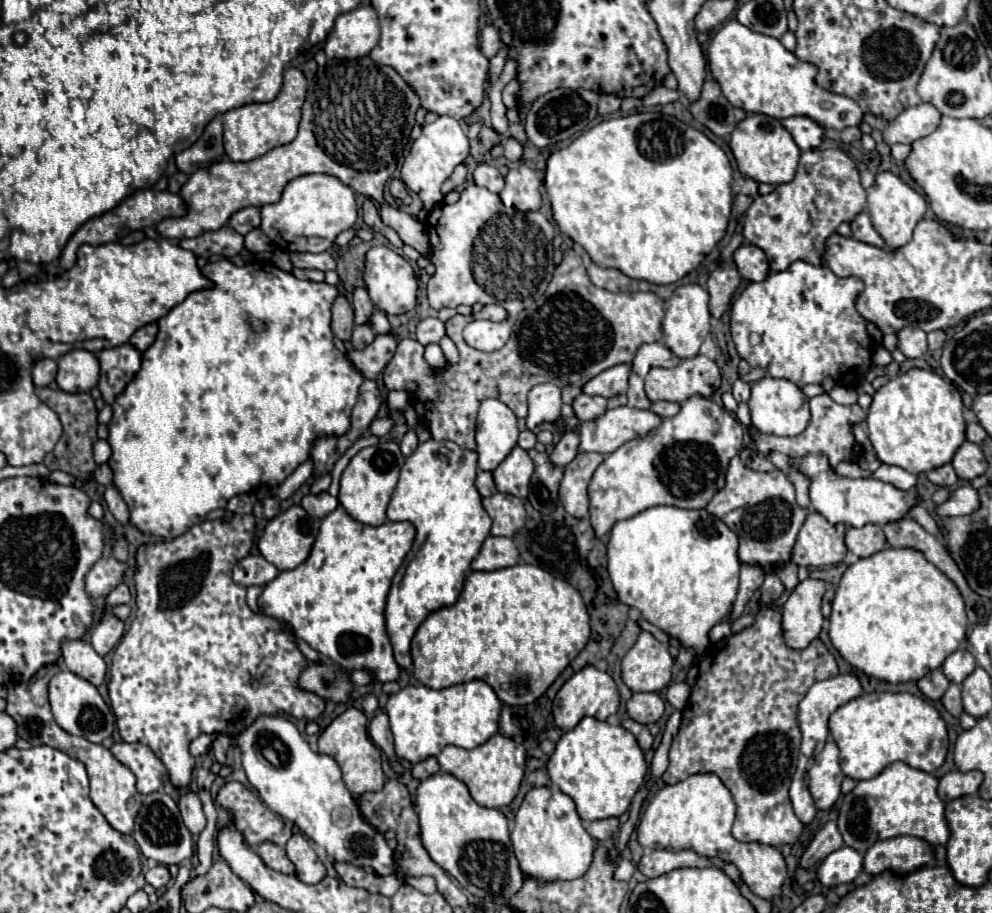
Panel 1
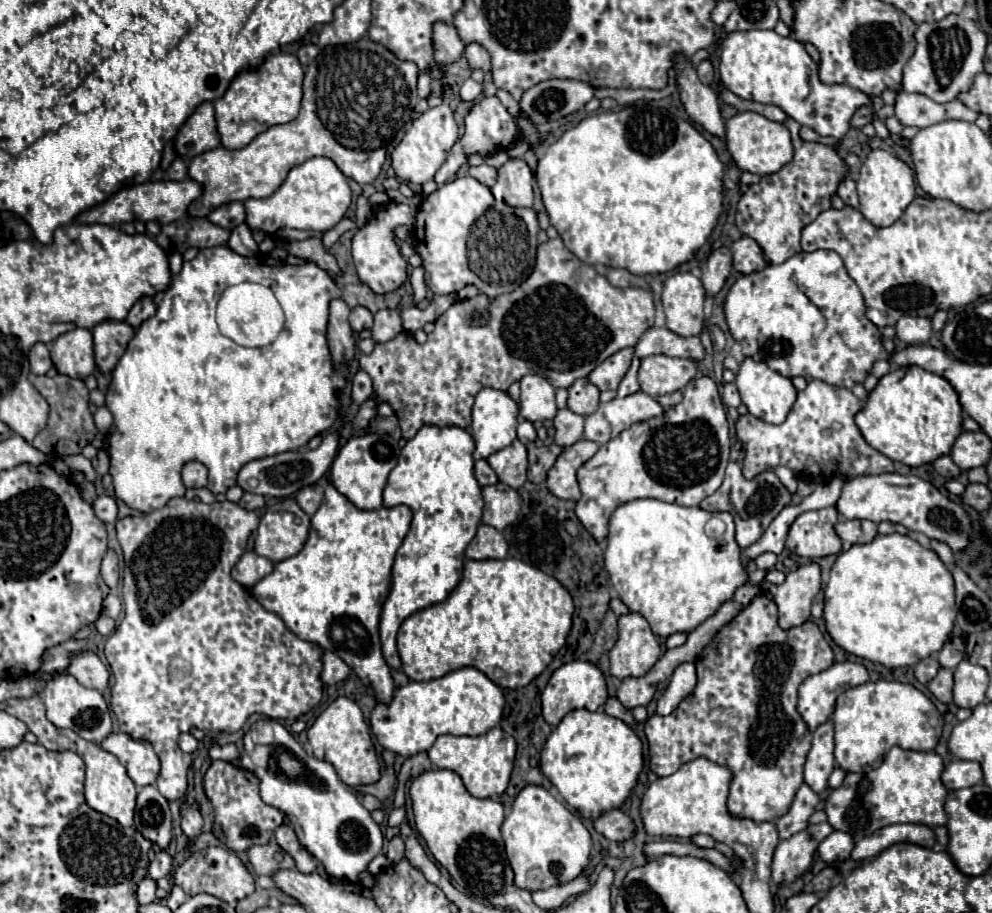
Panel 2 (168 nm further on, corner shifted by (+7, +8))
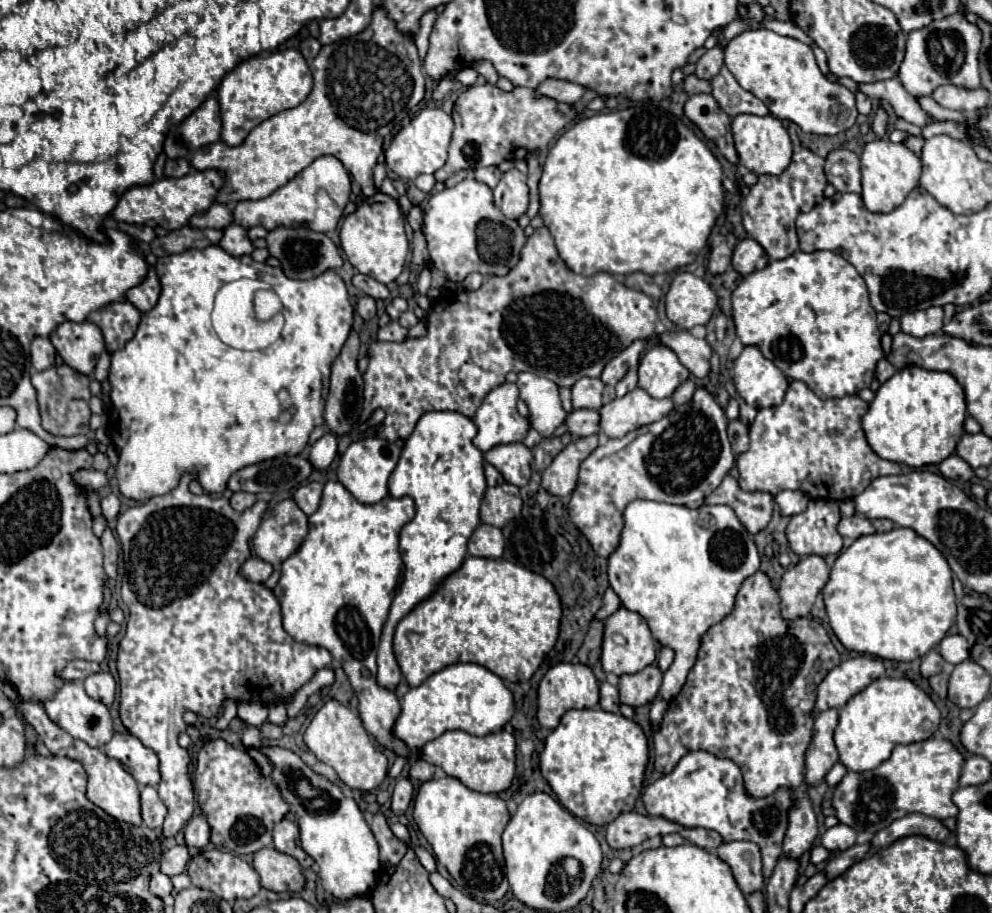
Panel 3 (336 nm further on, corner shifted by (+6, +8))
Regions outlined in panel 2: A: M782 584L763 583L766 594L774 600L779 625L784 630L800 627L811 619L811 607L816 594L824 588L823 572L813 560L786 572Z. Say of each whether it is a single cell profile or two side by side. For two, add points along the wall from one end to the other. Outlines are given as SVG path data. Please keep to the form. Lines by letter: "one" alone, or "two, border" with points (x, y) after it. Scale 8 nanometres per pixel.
A: one

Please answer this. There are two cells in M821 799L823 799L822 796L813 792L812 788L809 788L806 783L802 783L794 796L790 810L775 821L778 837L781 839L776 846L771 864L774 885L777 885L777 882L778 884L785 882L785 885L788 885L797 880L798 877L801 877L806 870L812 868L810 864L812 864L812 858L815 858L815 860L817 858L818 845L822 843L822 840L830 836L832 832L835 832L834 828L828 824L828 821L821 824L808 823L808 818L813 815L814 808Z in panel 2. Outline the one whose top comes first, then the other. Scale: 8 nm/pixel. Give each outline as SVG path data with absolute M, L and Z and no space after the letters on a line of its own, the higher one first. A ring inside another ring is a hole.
M802 783L794 796L790 810L775 821L778 837L785 840L805 830L809 825L808 818L813 815L814 808L821 799L822 796L813 792L806 783Z
M828 821L821 824L809 824L805 830L791 838L779 841L773 854L771 875L774 885L790 884L801 877L812 866L812 858L817 858L818 845L822 843L834 828Z

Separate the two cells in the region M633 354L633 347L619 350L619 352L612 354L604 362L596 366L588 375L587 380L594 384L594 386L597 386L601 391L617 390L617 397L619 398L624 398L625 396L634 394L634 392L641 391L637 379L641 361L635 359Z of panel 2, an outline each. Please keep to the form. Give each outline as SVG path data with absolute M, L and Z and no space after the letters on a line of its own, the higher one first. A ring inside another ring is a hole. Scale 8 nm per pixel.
M633 347L619 350L596 366L588 375L587 380L601 391L617 390L634 359L633 354Z
M632 359L629 370L626 375L623 376L622 381L617 388L617 397L624 398L625 396L630 396L634 392L641 391L638 383L638 372L641 361L638 359Z

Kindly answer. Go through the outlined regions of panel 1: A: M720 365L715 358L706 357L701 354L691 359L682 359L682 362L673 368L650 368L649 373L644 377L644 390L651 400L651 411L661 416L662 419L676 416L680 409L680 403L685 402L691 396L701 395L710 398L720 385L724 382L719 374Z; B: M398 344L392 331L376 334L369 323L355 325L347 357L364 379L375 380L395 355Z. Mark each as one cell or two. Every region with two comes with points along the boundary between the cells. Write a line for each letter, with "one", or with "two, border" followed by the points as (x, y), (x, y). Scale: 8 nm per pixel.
A: two, border (652, 403), (659, 400), (679, 403)
B: two, border (376, 334), (362, 349), (351, 349)

